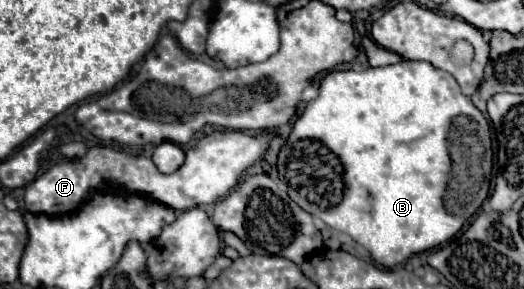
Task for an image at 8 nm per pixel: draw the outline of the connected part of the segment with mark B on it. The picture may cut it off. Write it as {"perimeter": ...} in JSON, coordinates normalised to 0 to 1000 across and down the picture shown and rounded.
{"perimeter":[[[763,211],[756,225],[737,232],[702,232],[695,246],[630,246],[618,260],[607,301],[607,336],[588,349],[576,398],[557,433],[557,453],[531,529],[531,599],[534,619],[550,640],[550,675],[561,702],[569,702],[580,730],[599,751],[611,751],[622,779],[641,799],[668,813],[679,841],[706,869],[710,896],[733,924],[756,924],[771,910],[782,882],[805,875],[824,862],[859,820],[866,820],[885,765],[893,765],[935,654],[935,606],[939,606],[939,495],[935,495],[935,439],[924,398],[901,363],[893,336],[882,329],[870,273],[844,246],[828,239],[817,211]]]}

